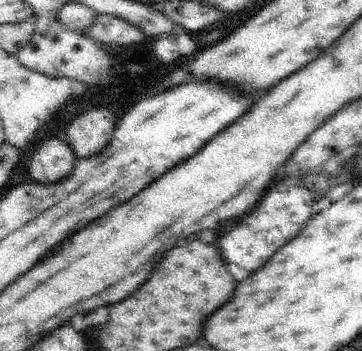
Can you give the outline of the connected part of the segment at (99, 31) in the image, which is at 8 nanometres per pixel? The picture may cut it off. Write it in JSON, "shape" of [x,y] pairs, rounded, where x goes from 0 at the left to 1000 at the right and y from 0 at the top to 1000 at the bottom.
{"shape":[[[273,46],[265,51],[265,68],[254,80],[232,85],[238,103],[276,114],[282,125],[301,131],[337,125],[381,125],[398,120],[409,103],[398,97],[392,80],[370,74],[365,63],[343,57],[329,46]]]}

